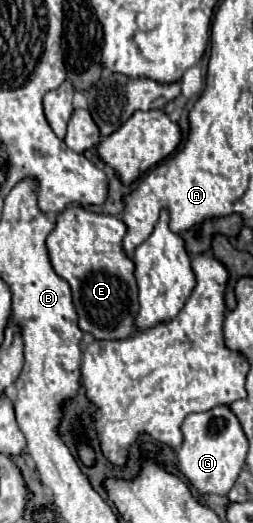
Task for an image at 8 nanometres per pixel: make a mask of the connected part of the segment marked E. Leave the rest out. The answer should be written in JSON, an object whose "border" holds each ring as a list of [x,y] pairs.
{"border":[[[74,204],[56,218],[56,228],[46,238],[56,274],[72,288],[78,326],[96,340],[124,340],[136,334],[140,302],[134,262],[122,246],[126,232],[128,226],[120,218],[110,214],[94,214]]]}

